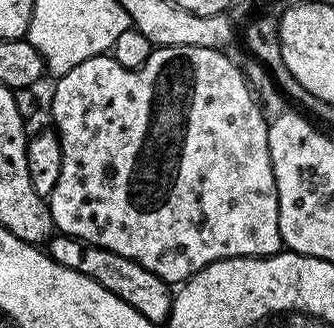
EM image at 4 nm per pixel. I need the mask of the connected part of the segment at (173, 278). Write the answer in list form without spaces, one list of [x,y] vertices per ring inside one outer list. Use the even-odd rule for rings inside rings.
[[[156,47],[141,67],[126,69],[118,65],[111,54],[105,53],[82,61],[82,65],[55,80],[51,126],[60,136],[62,173],[58,173],[58,185],[54,185],[47,200],[53,228],[59,234],[78,239],[81,243],[110,249],[110,253],[118,253],[118,257],[126,257],[142,265],[142,269],[150,269],[150,273],[162,277],[162,281],[169,285],[183,285],[202,269],[223,259],[265,259],[267,255],[280,254],[284,242],[278,229],[278,189],[270,161],[269,120],[264,119],[265,112],[253,88],[252,91],[248,88],[243,73],[226,56],[224,51],[201,47]]]

